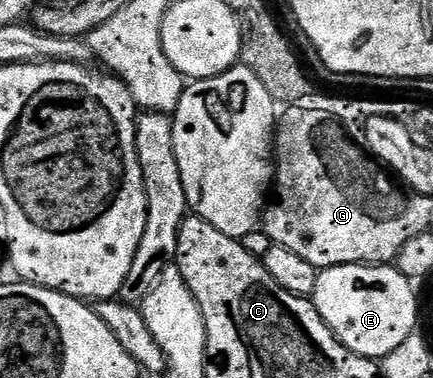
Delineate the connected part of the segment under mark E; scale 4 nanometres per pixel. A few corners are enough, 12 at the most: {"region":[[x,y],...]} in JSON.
{"region":[[392,264],[321,270],[312,302],[350,352],[383,360],[417,329]]}

